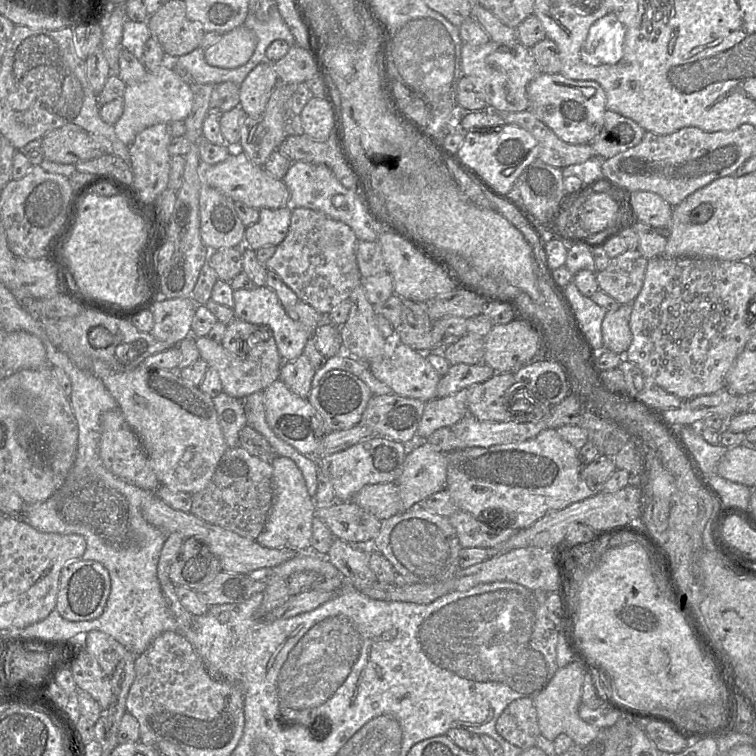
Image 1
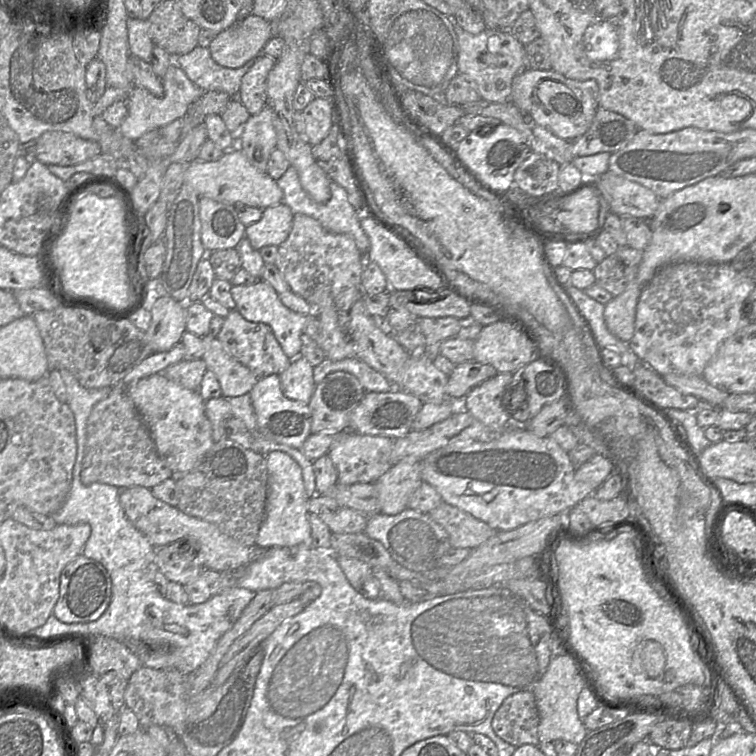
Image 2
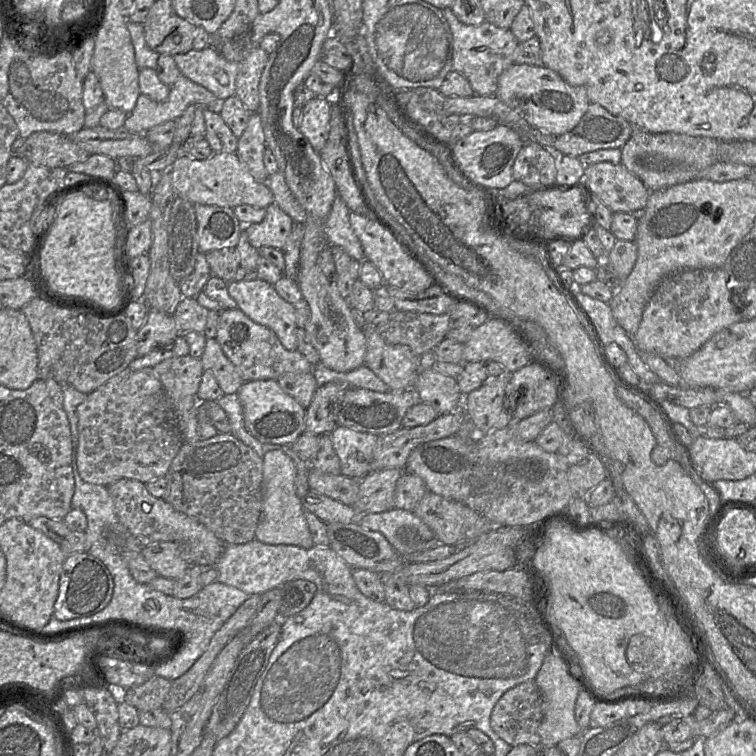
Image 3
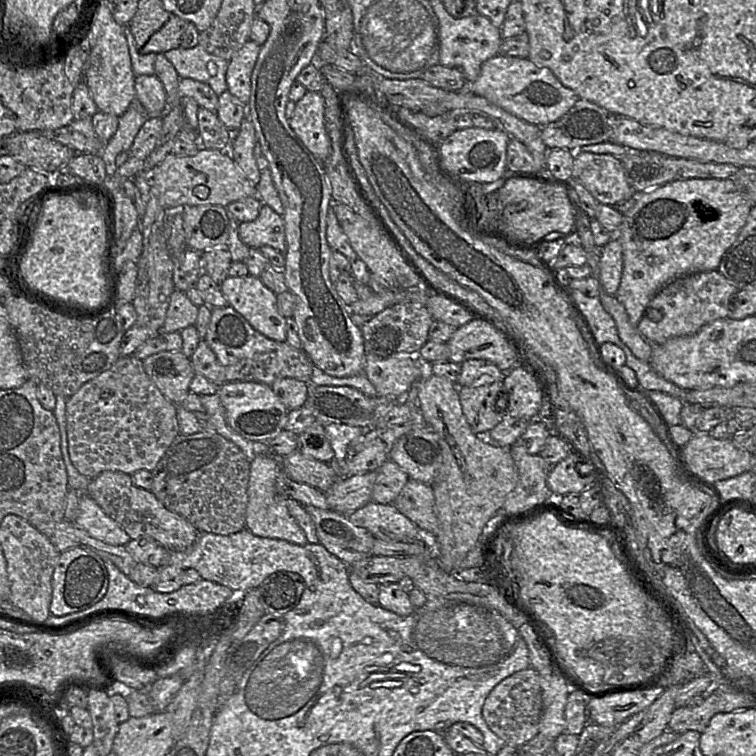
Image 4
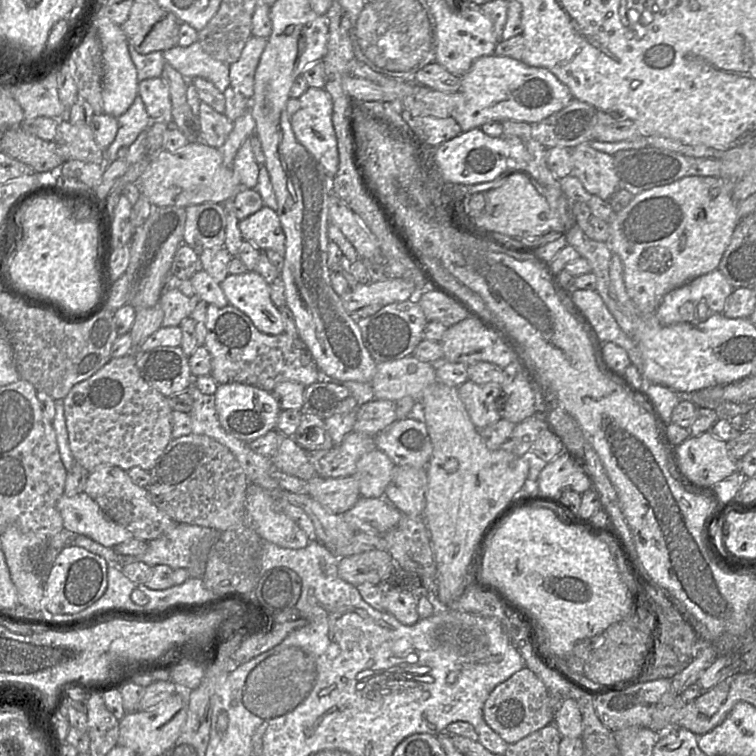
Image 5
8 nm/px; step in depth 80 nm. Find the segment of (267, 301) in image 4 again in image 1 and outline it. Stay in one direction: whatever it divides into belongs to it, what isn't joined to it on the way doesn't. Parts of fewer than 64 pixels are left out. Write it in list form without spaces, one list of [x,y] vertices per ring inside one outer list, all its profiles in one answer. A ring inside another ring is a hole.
[[[266,285],[256,286],[251,290],[239,289],[234,290],[233,298],[236,318],[251,324],[265,325],[272,330],[283,362],[294,361],[303,354],[304,347],[311,338],[310,329],[289,317],[274,290]]]

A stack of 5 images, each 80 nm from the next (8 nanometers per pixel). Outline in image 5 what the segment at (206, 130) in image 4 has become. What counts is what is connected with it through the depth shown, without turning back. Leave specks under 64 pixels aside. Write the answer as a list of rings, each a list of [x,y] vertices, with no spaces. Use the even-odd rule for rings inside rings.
[[[201,100],[198,117],[203,143],[214,148],[221,147],[233,128],[233,122]]]

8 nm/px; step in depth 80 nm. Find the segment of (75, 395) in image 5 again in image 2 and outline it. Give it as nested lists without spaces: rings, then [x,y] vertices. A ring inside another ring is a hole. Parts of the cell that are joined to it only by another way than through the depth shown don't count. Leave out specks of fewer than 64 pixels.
[[[122,380],[112,387],[110,395],[94,406],[87,420],[87,441],[80,476],[84,485],[103,483],[120,489],[133,486],[151,489],[173,475],[166,461],[158,454],[146,425],[126,392],[126,386]]]

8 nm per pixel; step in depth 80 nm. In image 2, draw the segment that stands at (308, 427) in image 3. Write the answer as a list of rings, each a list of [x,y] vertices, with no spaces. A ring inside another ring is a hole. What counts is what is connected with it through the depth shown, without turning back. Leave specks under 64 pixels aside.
[[[335,371],[318,385],[308,403],[311,411],[311,432],[345,432],[349,416],[365,394],[365,389],[352,374]]]

